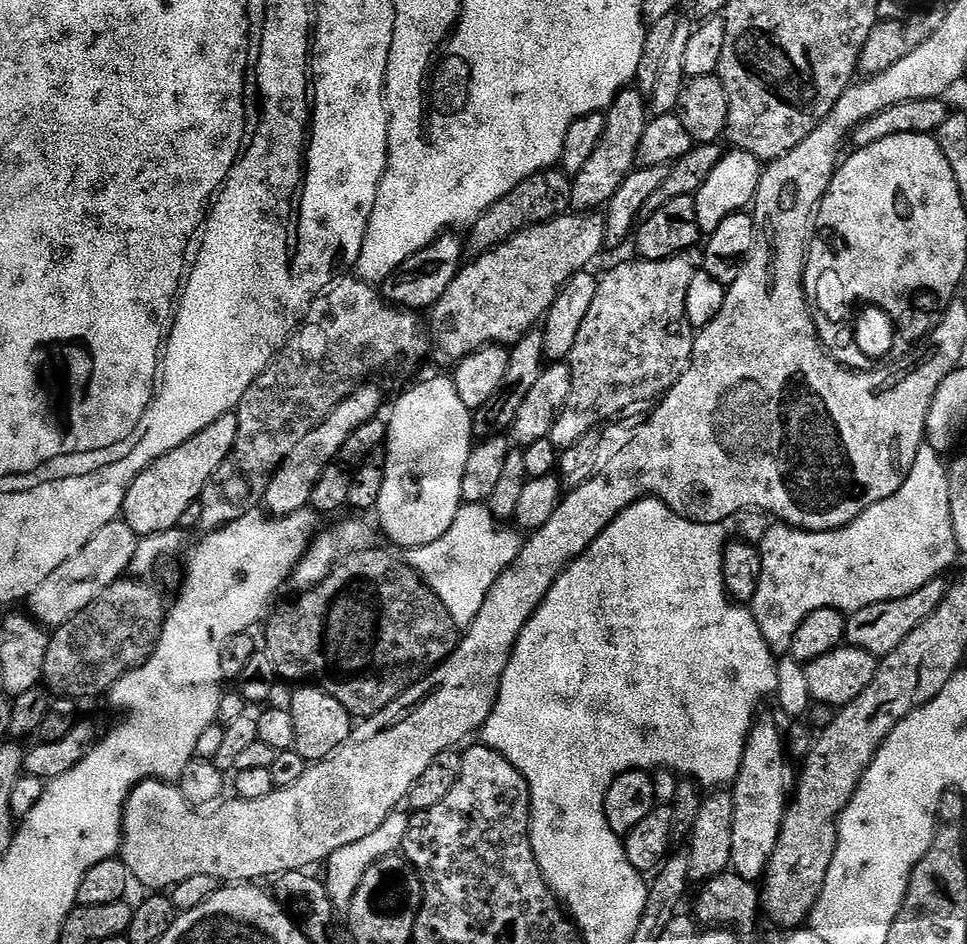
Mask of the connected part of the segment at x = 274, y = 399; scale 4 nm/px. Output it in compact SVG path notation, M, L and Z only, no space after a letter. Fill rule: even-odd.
M351 278L337 279L322 296L317 296L308 309L306 323L292 333L292 339L280 349L279 356L246 390L236 409L238 438L230 454L214 470L210 482L202 490L199 503L204 513L200 528L205 533L215 532L230 522L242 518L247 512L257 511L263 505L264 495L286 458L290 458L294 446L310 434L320 423L346 399L354 389L359 388L375 372L396 364L400 356L404 360L416 360L430 348L426 339L426 324L415 312L393 306L367 280Z

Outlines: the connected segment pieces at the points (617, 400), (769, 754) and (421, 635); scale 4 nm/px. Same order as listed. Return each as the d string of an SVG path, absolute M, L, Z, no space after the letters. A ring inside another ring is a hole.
M681 254L672 256L668 260L641 260L632 258L629 264L620 264L617 268L609 270L605 276L599 277L600 285L598 294L594 294L594 302L590 302L590 311L587 312L585 320L582 322L582 330L578 330L578 338L574 338L574 350L566 361L572 370L572 385L570 386L570 398L568 407L560 413L560 417L554 422L552 444L558 450L573 448L588 432L596 432L599 424L604 424L607 420L612 420L615 416L623 414L627 408L636 408L639 404L651 405L659 401L670 389L682 378L682 374L692 363L692 341L694 339L694 329L692 323L686 318L686 293L690 291L690 282L694 282L694 274L698 271L698 264L691 260L691 255Z
M770 718L760 719L755 723L748 734L747 744L743 750L743 758L740 763L739 773L732 784L732 801L734 802L734 829L733 829L733 841L731 843L731 869L739 874L740 877L746 878L753 882L759 881L766 873L769 860L773 856L773 852L777 846L777 840L781 834L781 826L784 824L784 815L787 812L788 797L786 798L786 788L790 786L790 780L788 784L788 754L786 751L786 742L782 733L782 730L778 728L777 724Z
M373 546L362 550L361 552L351 552L349 556L342 556L336 561L336 565L330 570L330 574L326 574L326 578L322 578L322 582L318 582L312 588L301 591L300 596L293 604L284 604L276 613L271 613L270 619L267 621L268 629L264 632L264 640L262 636L262 644L268 653L268 657L274 662L274 670L277 677L281 681L284 680L300 680L296 682L307 682L309 685L321 688L326 694L330 694L334 698L338 698L338 702L342 702L342 706L346 706L346 710L354 718L367 718L378 714L386 706L390 706L399 696L404 693L407 688L417 684L423 680L425 675L435 670L442 661L452 654L456 649L456 645L460 642L462 635L461 629L457 628L454 618L450 618L450 610L446 610L446 606L442 606L442 602L438 598L438 594L434 594L430 590L423 578L414 571L407 562L407 559L395 556L395 551L387 552L384 548Z

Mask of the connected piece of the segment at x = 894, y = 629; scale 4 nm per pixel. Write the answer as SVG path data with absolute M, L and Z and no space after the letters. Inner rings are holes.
M943 579L931 580L926 582L926 586L922 586L922 590L914 590L914 594L906 598L878 602L851 613L848 616L847 643L853 648L866 650L877 658L889 656L894 650L898 650L898 646L902 646L902 642L906 642L906 638L910 638L910 634L914 634L914 630L918 630L918 626L922 626L922 622L926 622L926 618L935 614L947 592L948 584Z

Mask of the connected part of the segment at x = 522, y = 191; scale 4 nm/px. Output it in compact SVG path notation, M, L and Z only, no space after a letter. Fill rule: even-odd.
M555 167L544 169L539 176L526 178L510 194L503 196L494 206L490 206L480 215L476 223L471 225L469 236L466 236L466 248L473 257L489 252L500 244L506 243L512 236L522 230L533 228L535 224L545 224L565 215L572 208L572 181L562 170Z

